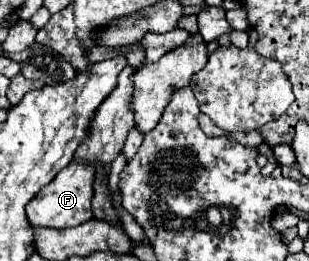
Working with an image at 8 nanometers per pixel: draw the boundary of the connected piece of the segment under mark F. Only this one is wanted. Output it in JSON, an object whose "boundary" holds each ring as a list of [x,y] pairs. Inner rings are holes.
{"boundary":[[[74,159],[70,165],[66,165],[50,183],[44,187],[28,205],[26,215],[32,227],[54,227],[54,229],[68,229],[74,225],[82,225],[84,221],[92,219],[90,201],[94,197],[94,165]]]}

